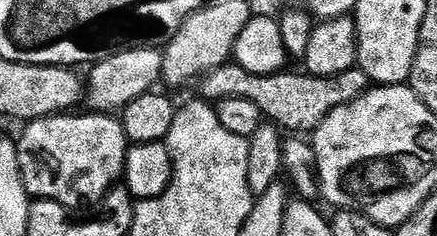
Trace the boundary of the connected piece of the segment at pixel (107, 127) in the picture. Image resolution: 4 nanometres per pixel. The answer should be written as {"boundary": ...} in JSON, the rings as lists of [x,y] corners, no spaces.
{"boundary":[[[92,111],[87,115],[77,114],[55,114],[28,122],[16,142],[22,181],[30,198],[59,202],[72,211],[81,203],[85,207],[95,208],[102,204],[107,194],[124,180],[129,150],[127,132],[118,116]]]}

